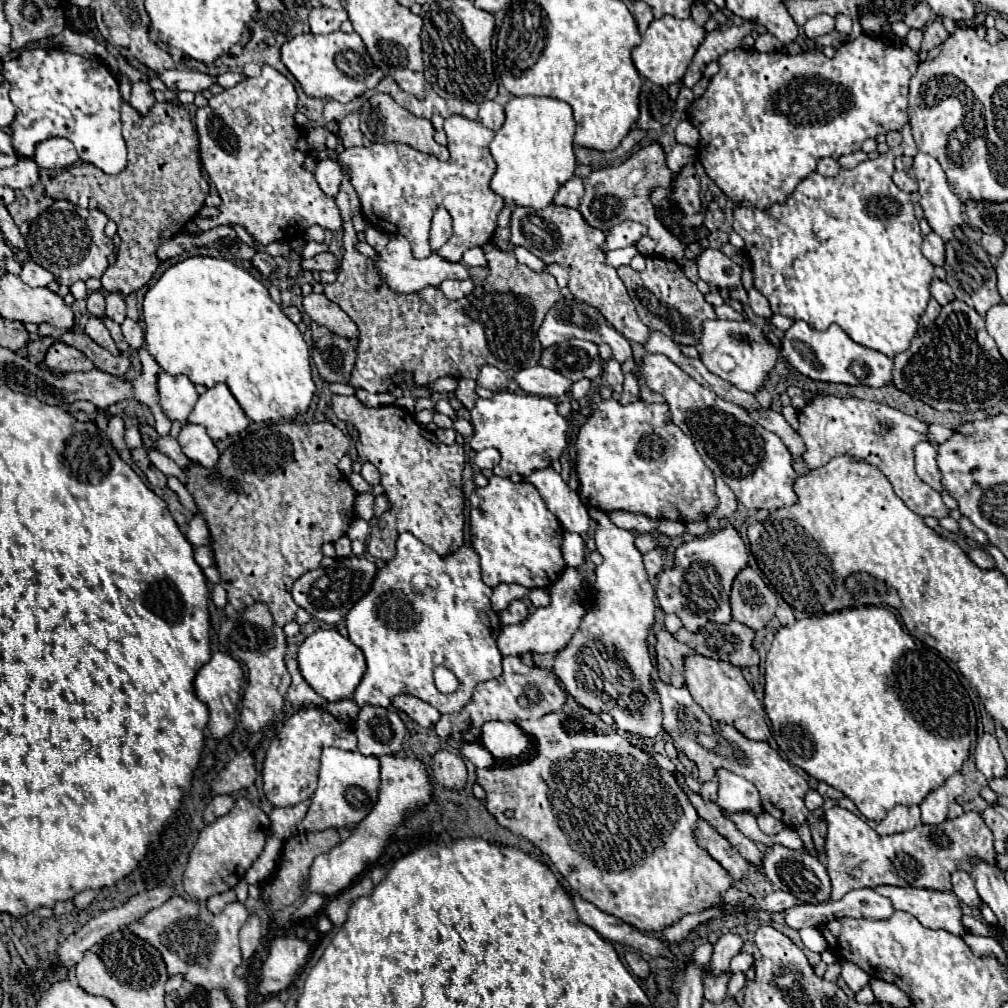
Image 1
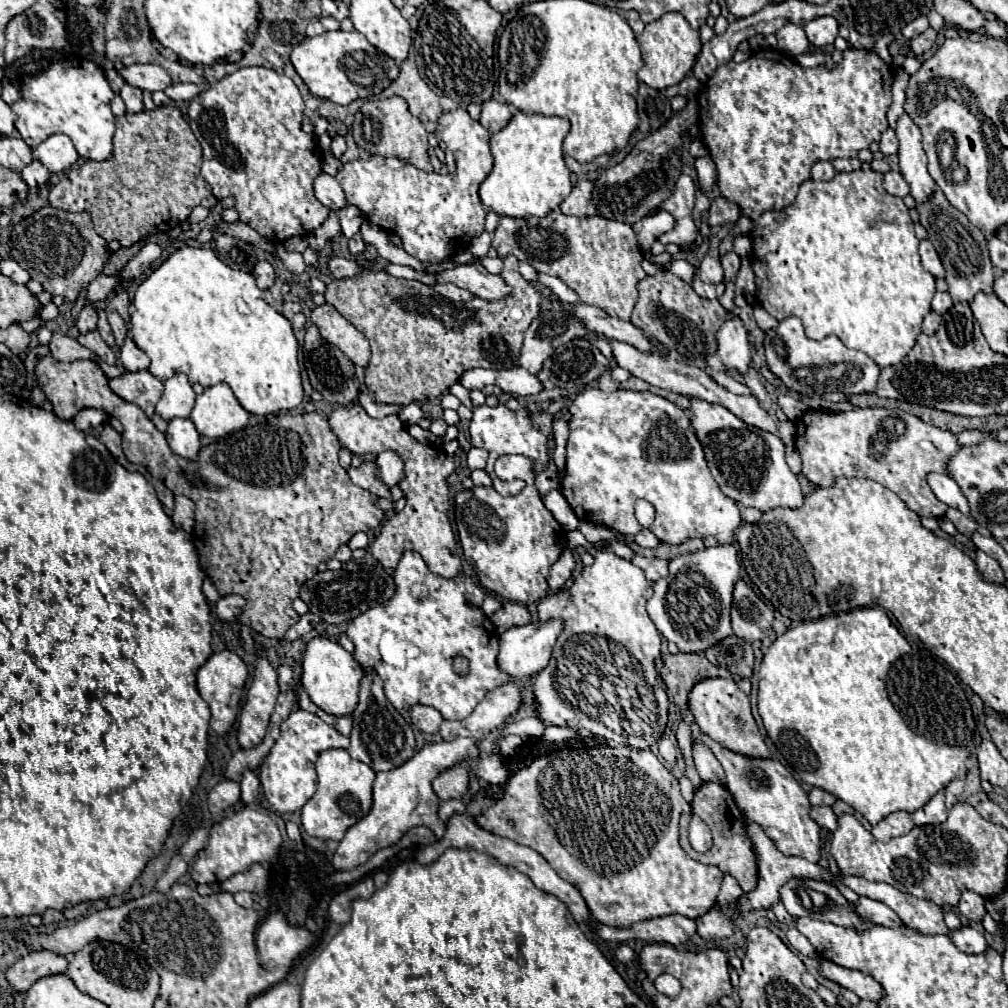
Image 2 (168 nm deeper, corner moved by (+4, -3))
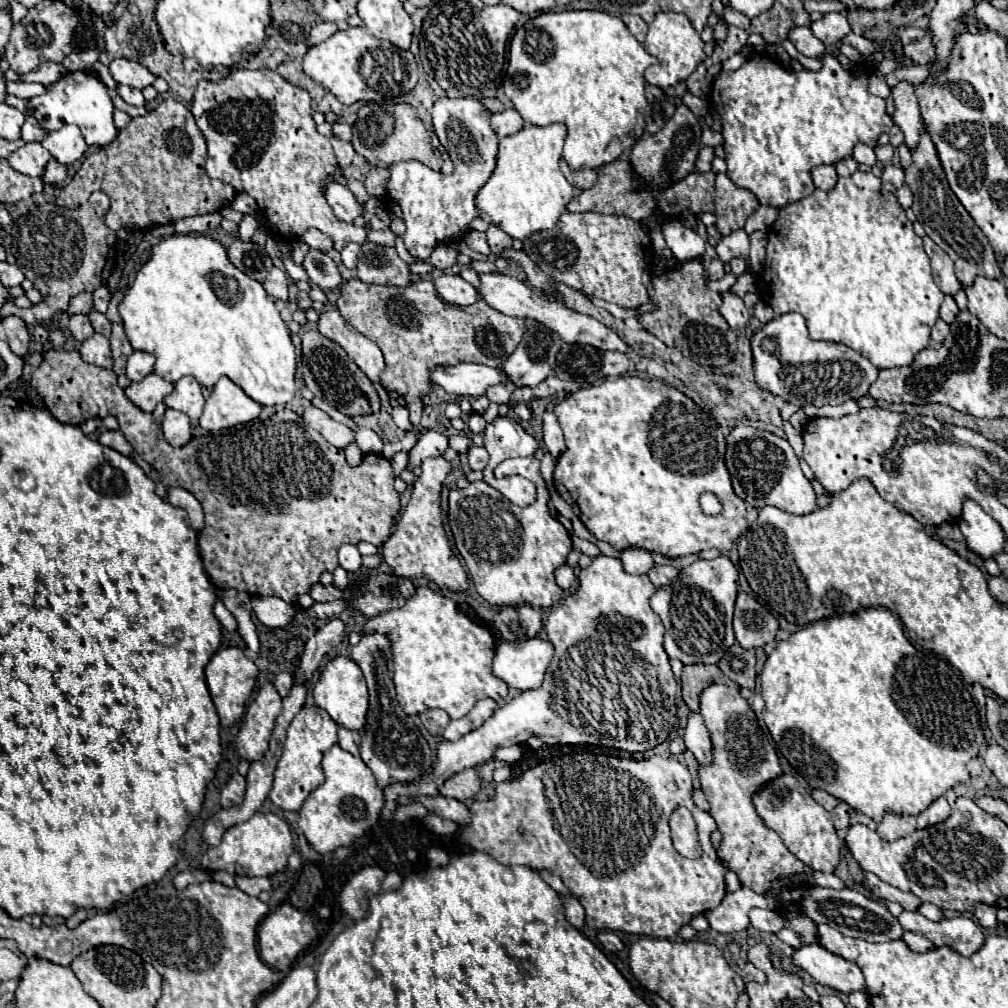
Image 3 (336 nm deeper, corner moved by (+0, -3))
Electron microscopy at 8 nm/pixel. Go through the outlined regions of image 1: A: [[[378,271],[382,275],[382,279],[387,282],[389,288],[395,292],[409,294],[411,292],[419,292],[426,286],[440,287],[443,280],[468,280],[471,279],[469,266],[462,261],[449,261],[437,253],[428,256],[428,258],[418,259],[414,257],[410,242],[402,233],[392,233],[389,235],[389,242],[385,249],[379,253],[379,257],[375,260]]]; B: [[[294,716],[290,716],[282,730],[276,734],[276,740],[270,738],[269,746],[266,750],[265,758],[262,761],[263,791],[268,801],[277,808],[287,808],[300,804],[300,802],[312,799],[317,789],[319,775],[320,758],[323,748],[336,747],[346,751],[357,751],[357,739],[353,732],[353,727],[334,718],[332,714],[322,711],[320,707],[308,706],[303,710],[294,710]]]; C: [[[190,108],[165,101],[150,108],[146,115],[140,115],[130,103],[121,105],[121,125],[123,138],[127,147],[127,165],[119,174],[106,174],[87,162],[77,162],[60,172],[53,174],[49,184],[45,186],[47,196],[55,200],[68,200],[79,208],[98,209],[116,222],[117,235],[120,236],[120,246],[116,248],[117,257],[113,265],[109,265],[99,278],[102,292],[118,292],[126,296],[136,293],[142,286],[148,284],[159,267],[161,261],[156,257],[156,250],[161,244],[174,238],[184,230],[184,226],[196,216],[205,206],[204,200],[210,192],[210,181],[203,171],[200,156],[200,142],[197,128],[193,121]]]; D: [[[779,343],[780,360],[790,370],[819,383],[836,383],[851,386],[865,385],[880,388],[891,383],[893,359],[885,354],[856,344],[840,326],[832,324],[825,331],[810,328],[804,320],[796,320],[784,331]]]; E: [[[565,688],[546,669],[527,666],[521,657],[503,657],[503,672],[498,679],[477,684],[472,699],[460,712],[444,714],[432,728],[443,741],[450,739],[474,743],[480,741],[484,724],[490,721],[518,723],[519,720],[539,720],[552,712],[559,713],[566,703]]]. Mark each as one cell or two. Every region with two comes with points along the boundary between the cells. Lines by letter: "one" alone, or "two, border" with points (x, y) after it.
A: one
B: one
C: one
D: one
E: one

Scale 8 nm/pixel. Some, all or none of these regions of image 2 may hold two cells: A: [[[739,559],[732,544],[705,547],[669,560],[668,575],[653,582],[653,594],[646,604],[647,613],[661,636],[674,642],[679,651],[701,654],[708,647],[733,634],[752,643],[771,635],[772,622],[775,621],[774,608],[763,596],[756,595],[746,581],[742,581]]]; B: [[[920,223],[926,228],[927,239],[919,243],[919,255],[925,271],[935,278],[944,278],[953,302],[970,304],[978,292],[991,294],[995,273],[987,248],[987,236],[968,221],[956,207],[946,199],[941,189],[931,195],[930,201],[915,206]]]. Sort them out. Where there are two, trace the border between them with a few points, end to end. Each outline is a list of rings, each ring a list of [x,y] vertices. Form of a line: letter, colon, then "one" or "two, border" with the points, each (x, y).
A: two, border (739, 577), (732, 589), (732, 602), (730, 606), (730, 625), (733, 633)
B: two, border (927, 238), (941, 261), (944, 277)

